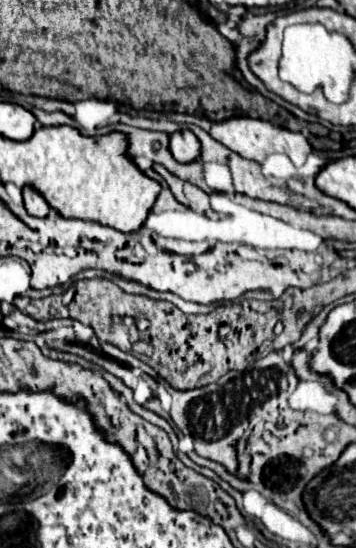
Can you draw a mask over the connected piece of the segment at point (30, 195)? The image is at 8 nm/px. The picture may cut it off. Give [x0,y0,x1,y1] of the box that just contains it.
[22,185,50,217]

